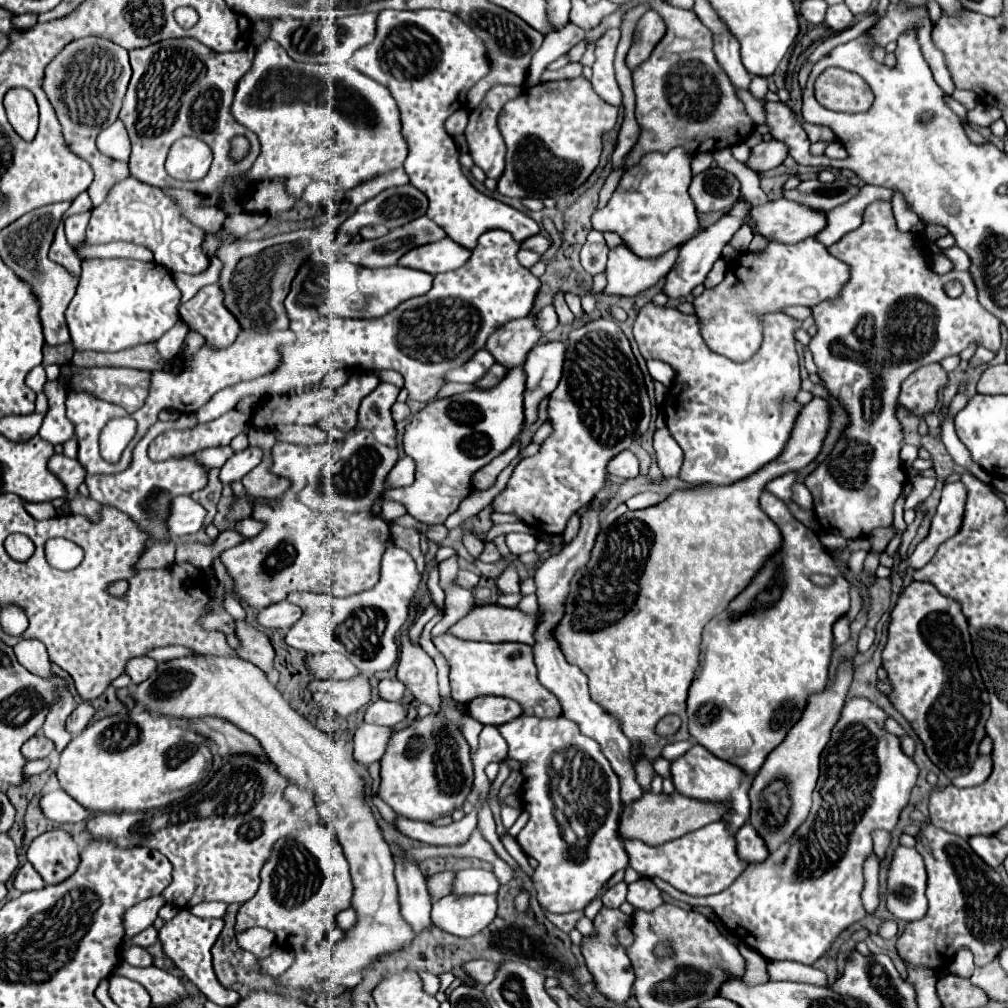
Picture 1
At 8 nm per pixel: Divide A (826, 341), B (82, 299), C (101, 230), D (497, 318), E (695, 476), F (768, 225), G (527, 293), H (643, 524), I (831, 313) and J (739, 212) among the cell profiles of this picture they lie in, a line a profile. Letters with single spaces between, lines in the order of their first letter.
A I
B
C
D G
E
F
H
J

